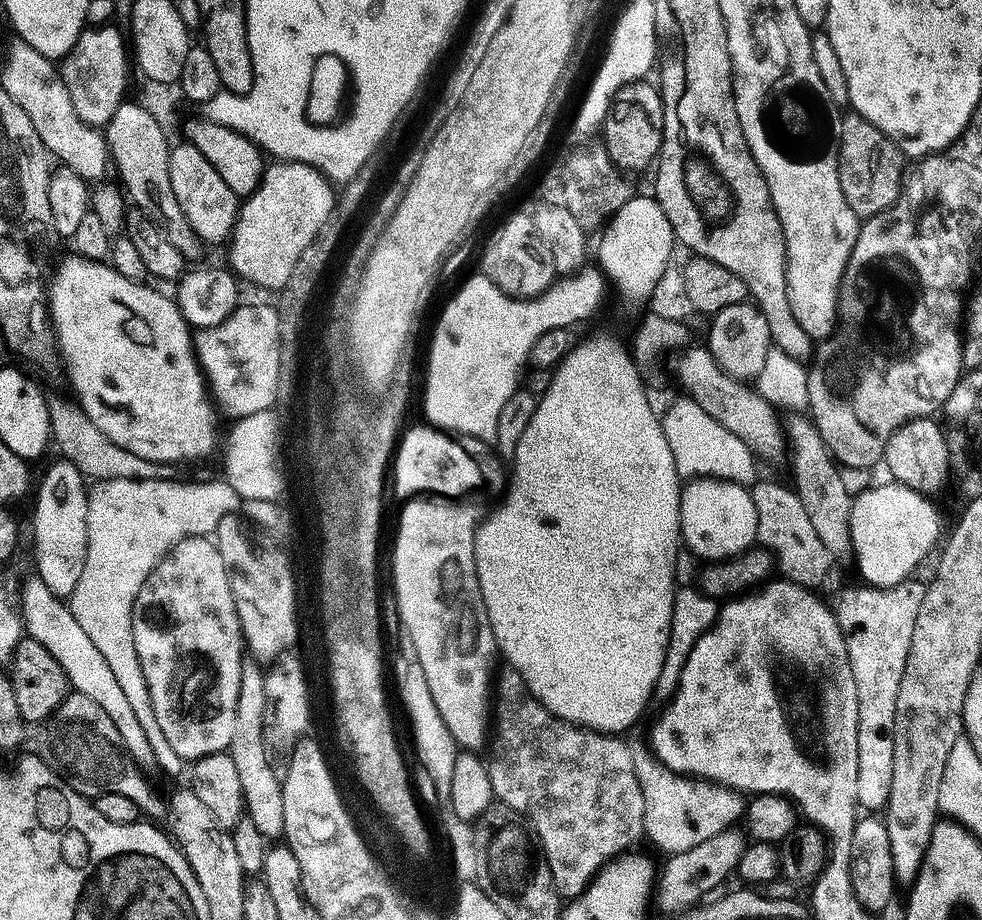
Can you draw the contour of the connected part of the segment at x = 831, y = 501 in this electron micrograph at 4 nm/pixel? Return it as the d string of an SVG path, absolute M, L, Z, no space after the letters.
M792 414L786 420L786 444L792 448L792 476L796 479L794 483L794 491L800 495L802 506L806 506L806 514L810 514L810 522L814 522L814 530L816 538L822 542L822 546L826 546L826 550L830 550L833 558L846 558L852 556L852 531L850 530L850 518L852 517L852 501L854 497L845 491L845 485L842 483L841 469L832 454L826 446L822 434L816 429L815 423L807 415Z

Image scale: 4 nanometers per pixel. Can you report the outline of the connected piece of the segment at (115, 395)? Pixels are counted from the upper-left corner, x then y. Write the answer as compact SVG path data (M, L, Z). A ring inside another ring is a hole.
M69 254L61 264L60 269L51 277L50 280L50 319L56 336L59 355L68 363L68 376L72 379L72 386L80 395L78 400L79 407L83 408L84 413L110 438L112 444L122 446L122 450L130 450L143 460L149 460L155 464L175 464L184 466L187 460L204 460L207 456L212 456L216 452L216 443L220 440L220 432L216 429L216 408L213 397L210 395L209 385L202 371L199 359L196 354L194 343L194 332L184 320L182 313L176 305L175 299L163 296L160 292L148 288L147 283L135 284L130 282L130 278L122 278L118 270L112 268L111 263L98 260L87 260L75 254Z

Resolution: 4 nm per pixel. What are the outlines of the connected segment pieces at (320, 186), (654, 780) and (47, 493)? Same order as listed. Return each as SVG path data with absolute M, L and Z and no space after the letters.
M276 162L273 163L273 165L273 168L271 165L271 167L265 171L264 179L260 181L259 188L243 201L240 217L236 220L236 231L233 232L230 237L230 245L232 244L232 264L230 264L230 268L232 272L239 276L241 281L245 282L245 280L249 280L250 283L257 284L260 288L279 290L286 286L286 282L290 279L290 274L294 271L294 264L298 262L298 258L301 257L302 252L306 250L307 247L311 246L315 240L315 236L322 230L323 224L326 222L327 218L330 217L330 212L334 210L338 196L334 190L332 193L333 185L330 183L328 177L325 176L323 172L311 168L308 164Z
M652 762L649 768L637 767L636 773L646 798L644 834L647 843L661 848L665 857L686 854L725 835L728 827L745 815L745 797L730 788L723 788L721 784L680 776L656 762Z
M59 462L44 478L44 482L39 483L38 492L40 488L40 497L36 500L36 513L32 516L32 528L36 531L36 568L38 571L38 579L42 581L47 588L49 588L55 596L61 598L70 598L74 594L74 590L78 590L78 582L82 579L82 570L86 570L86 554L88 553L88 494L90 491L89 485L86 483L86 477L80 473L78 466L69 464L67 462Z

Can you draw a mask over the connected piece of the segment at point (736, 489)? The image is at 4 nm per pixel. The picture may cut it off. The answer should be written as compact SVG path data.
M696 478L683 485L680 493L682 540L704 562L731 562L744 555L758 540L758 510L751 491L729 480Z

